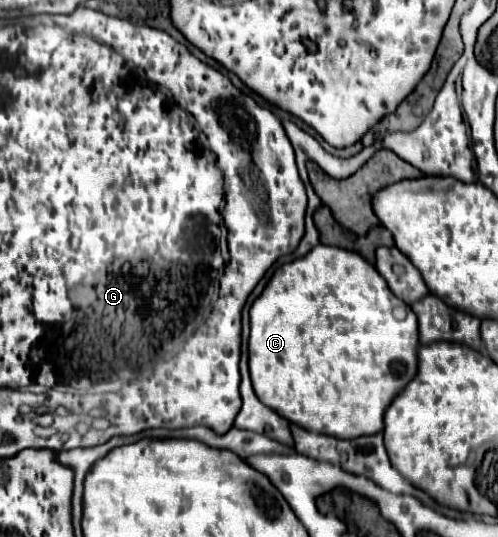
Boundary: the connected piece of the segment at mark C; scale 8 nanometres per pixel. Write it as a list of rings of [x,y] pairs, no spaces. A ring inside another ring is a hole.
[[[318,244],[316,248],[312,248],[312,252],[308,252],[308,256],[278,268],[274,272],[272,280],[268,282],[268,286],[264,288],[264,292],[260,294],[260,298],[254,300],[254,304],[250,308],[248,352],[250,352],[252,386],[254,386],[256,396],[260,396],[260,402],[268,404],[268,408],[272,408],[276,414],[284,416],[288,422],[294,422],[310,432],[328,434],[328,436],[336,436],[336,438],[344,438],[344,440],[354,440],[354,438],[376,434],[376,432],[384,430],[384,414],[388,410],[388,404],[392,404],[392,400],[396,396],[400,396],[400,392],[404,392],[406,384],[410,384],[410,380],[414,380],[414,376],[418,372],[418,368],[416,368],[418,366],[416,314],[412,312],[412,308],[408,304],[404,304],[400,298],[396,298],[390,292],[386,280],[360,254],[344,250],[344,248],[336,248],[336,246]]]

